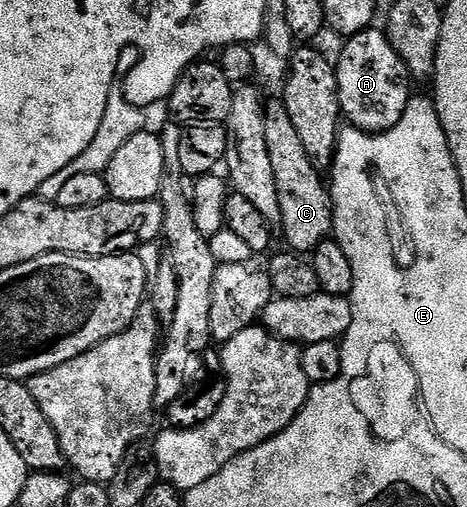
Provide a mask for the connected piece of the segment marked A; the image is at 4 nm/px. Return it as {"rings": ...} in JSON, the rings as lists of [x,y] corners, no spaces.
{"rings":[[[370,28],[348,35],[344,39],[341,59],[335,62],[344,121],[352,129],[365,134],[382,134],[395,128],[395,124],[403,120],[403,112],[407,112],[409,99],[415,94],[407,64],[403,64],[399,52],[395,52],[388,33],[377,29]]]}

